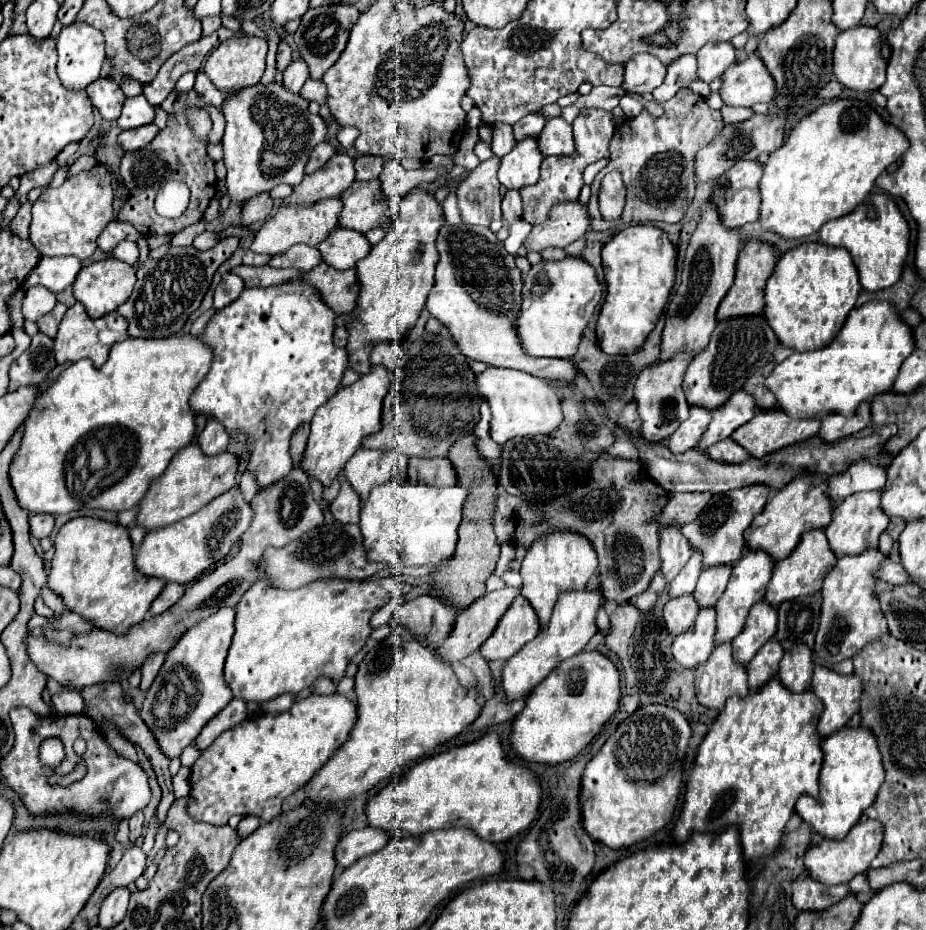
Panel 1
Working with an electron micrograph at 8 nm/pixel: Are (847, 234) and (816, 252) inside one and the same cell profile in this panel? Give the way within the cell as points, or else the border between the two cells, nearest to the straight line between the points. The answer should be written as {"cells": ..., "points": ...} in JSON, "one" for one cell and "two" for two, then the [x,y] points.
{"cells":"two","points":[[820,241],[827,246],[845,248],[845,250],[850,252],[859,273],[862,289]]}

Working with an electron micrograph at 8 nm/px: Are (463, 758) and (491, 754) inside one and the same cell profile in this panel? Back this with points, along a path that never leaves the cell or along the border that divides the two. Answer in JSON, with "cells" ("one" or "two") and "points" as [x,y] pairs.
{"cells":"one","points":[[473,750]]}

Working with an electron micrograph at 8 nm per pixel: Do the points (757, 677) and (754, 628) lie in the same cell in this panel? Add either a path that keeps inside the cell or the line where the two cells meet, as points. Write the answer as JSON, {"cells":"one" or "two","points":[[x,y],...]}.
{"cells":"two","points":[[746,665],[755,657],[755,654],[761,649],[761,646],[763,646],[765,642],[768,642],[772,637],[774,637]]}

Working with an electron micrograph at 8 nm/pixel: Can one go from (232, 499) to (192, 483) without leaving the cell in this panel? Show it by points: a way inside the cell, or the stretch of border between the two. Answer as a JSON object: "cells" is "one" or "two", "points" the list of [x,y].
{"cells":"two","points":[[194,514],[201,508],[204,508],[205,504],[208,504],[213,498],[220,496],[223,492],[227,492],[229,488],[235,485]]}

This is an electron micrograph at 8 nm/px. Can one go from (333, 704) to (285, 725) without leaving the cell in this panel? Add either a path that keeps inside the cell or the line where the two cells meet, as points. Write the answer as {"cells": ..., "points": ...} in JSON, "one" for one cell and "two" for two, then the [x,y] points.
{"cells":"one","points":[[313,710],[290,725]]}

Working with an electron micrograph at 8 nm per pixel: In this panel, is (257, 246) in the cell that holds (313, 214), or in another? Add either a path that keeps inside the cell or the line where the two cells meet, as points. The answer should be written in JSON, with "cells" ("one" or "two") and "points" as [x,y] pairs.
{"cells":"one","points":[[274,230]]}

